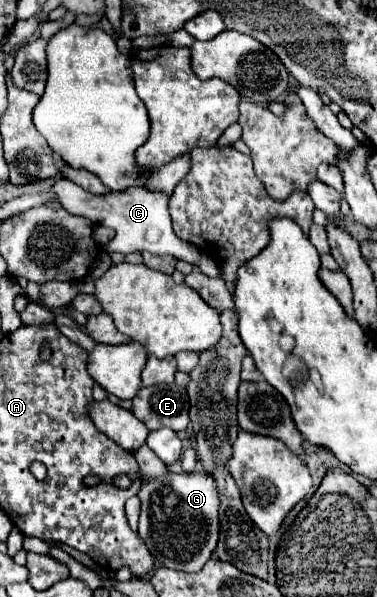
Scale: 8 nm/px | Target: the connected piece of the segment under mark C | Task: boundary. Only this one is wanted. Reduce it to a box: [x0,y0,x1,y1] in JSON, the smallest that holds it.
[50,179,220,277]

